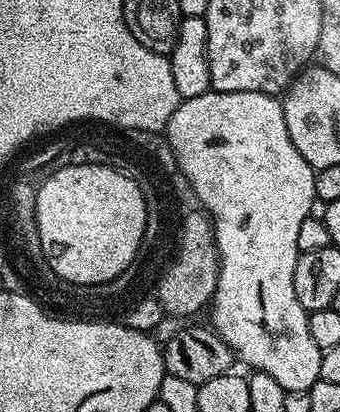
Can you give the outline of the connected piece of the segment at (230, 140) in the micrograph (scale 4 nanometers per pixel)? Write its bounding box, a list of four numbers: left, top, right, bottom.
[165,92,323,392]

